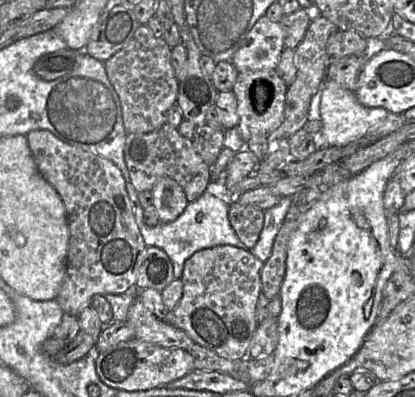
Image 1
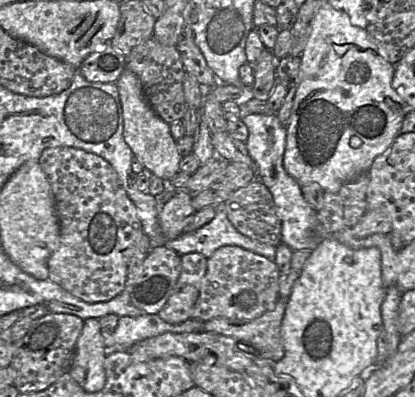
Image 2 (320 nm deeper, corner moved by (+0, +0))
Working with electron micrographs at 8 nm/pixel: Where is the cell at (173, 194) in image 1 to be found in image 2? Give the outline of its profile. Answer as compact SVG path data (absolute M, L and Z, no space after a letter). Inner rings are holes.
M125 69L116 81L123 111L123 137L133 155L143 164L146 171L164 181L169 181L179 170L181 156L170 131L170 124L162 120L149 105L142 85L133 72Z

